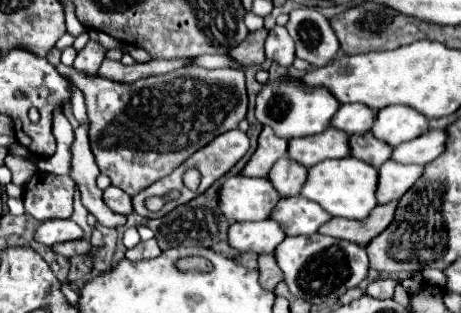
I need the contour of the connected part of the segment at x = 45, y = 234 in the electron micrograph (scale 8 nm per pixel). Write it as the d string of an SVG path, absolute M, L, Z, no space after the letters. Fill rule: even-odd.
M50 218L50 220L44 220L44 222L40 222L40 224L36 226L34 238L36 238L40 244L52 246L52 244L58 244L58 242L82 238L82 230L80 230L80 226L78 226L76 222L72 222L72 220Z

